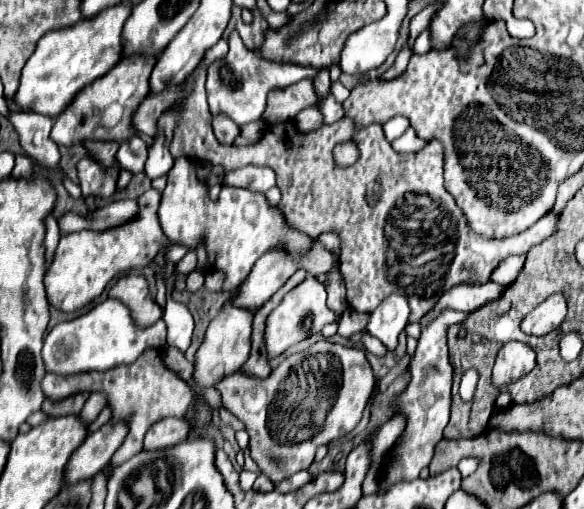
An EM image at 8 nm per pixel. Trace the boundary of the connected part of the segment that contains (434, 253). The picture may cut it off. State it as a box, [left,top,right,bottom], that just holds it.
[134,72,560,322]

